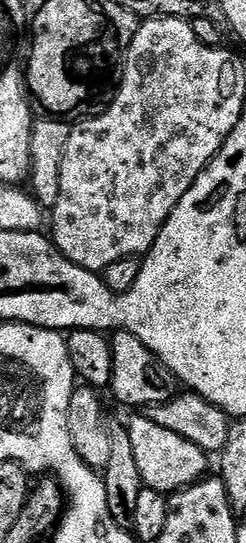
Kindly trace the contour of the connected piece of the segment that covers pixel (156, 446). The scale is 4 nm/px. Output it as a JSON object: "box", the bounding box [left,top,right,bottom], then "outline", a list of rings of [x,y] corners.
{"box":[127,414,209,495],"outline":[[[136,414],[130,422],[127,421],[128,437],[133,447],[134,458],[137,459],[138,472],[143,478],[145,487],[158,490],[164,495],[171,495],[173,492],[179,492],[184,488],[188,488],[197,481],[203,479],[207,472],[209,453],[202,451],[194,443],[189,442],[186,438],[182,438],[180,434],[171,433],[170,430],[164,430],[144,414]]]}

